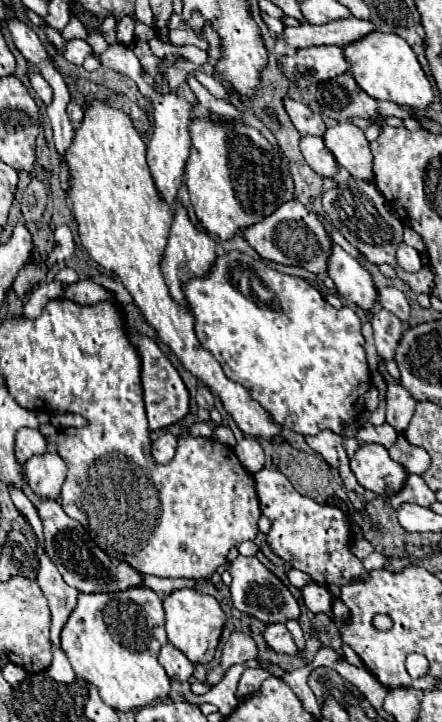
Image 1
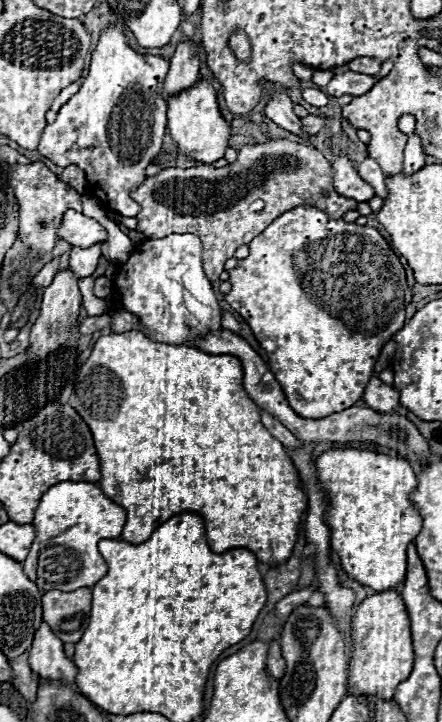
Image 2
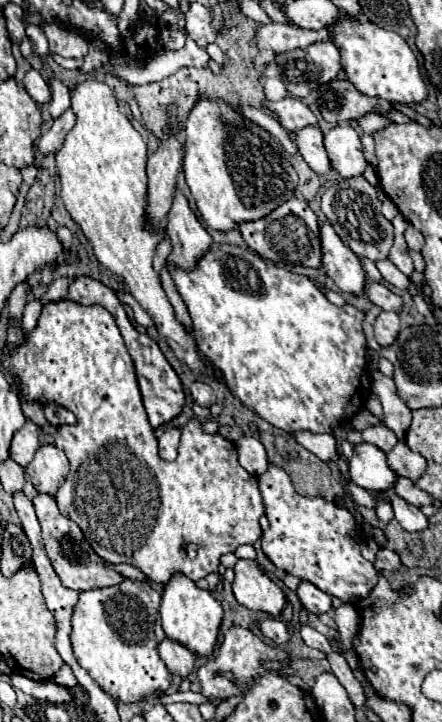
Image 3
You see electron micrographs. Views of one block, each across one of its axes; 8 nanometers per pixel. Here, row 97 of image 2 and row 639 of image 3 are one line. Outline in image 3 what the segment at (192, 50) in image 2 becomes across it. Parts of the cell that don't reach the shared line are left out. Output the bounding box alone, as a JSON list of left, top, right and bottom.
[158,638,196,678]

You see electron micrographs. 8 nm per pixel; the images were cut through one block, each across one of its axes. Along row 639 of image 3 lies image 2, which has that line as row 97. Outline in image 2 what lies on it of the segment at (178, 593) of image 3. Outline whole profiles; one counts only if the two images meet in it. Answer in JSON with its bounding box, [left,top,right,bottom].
[168,80,230,164]

